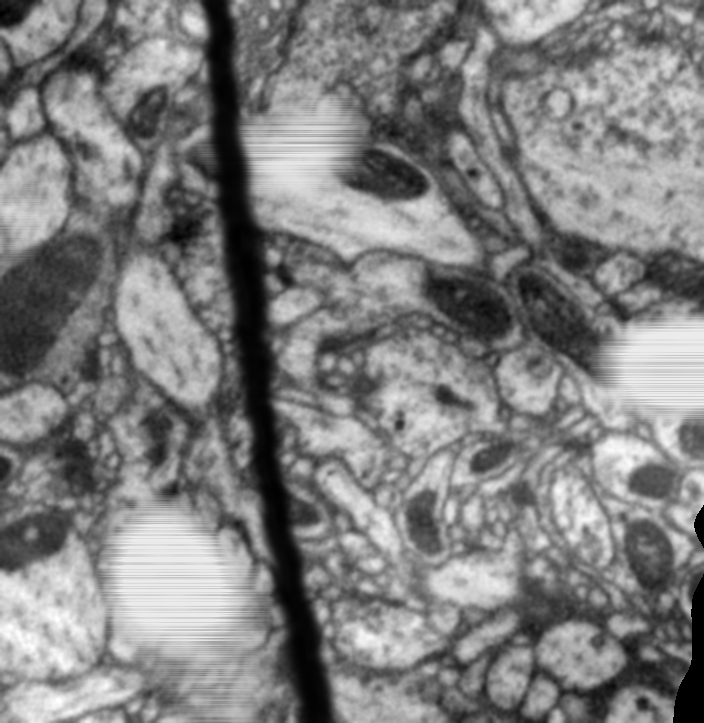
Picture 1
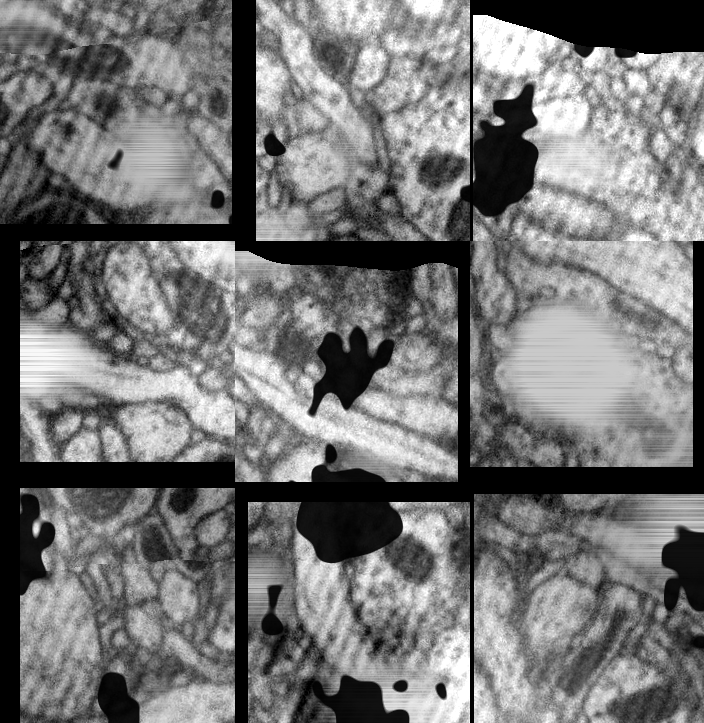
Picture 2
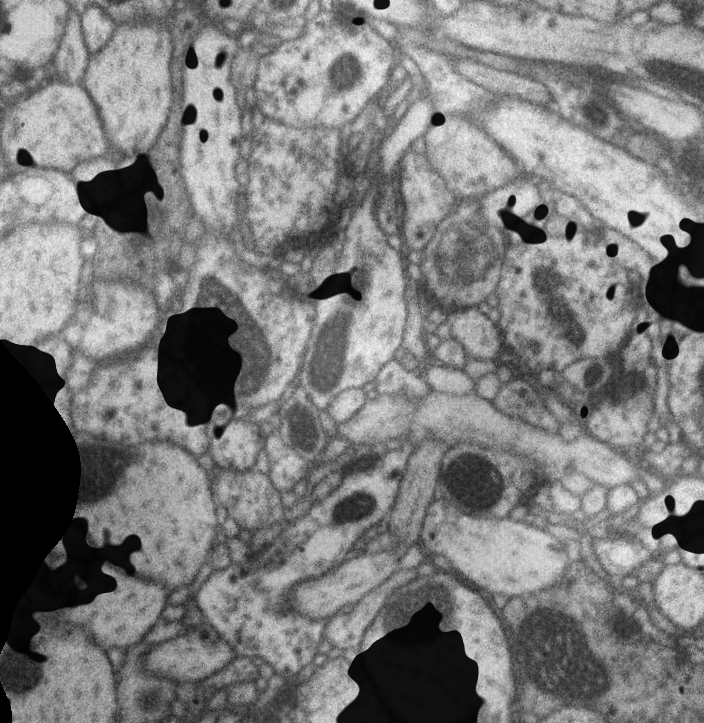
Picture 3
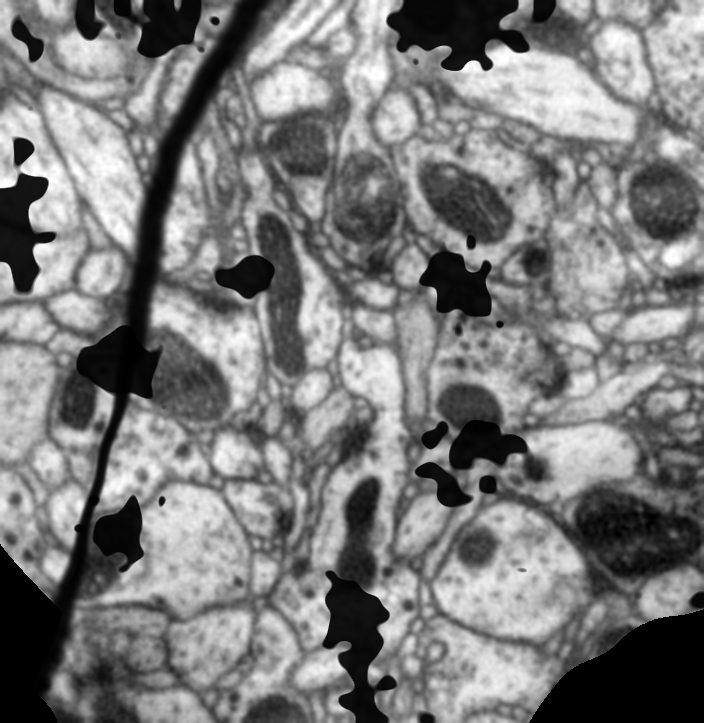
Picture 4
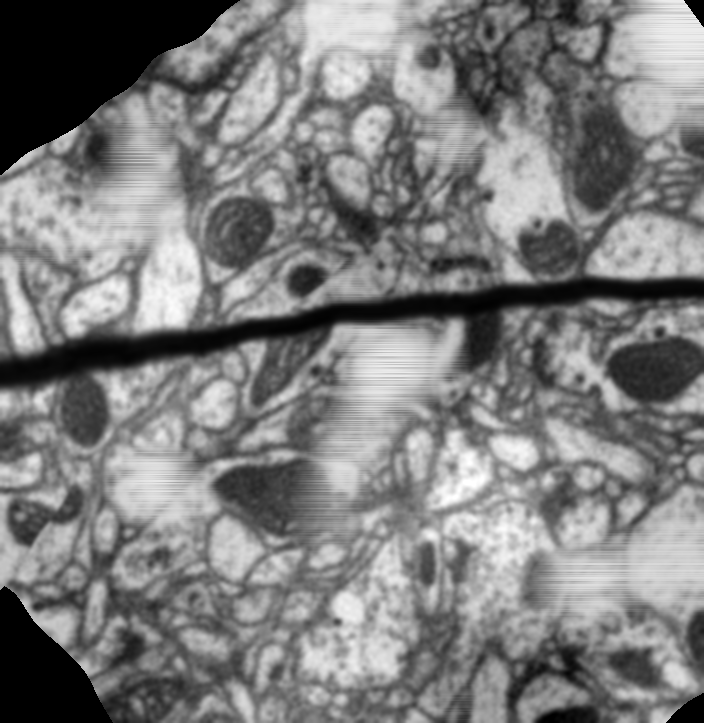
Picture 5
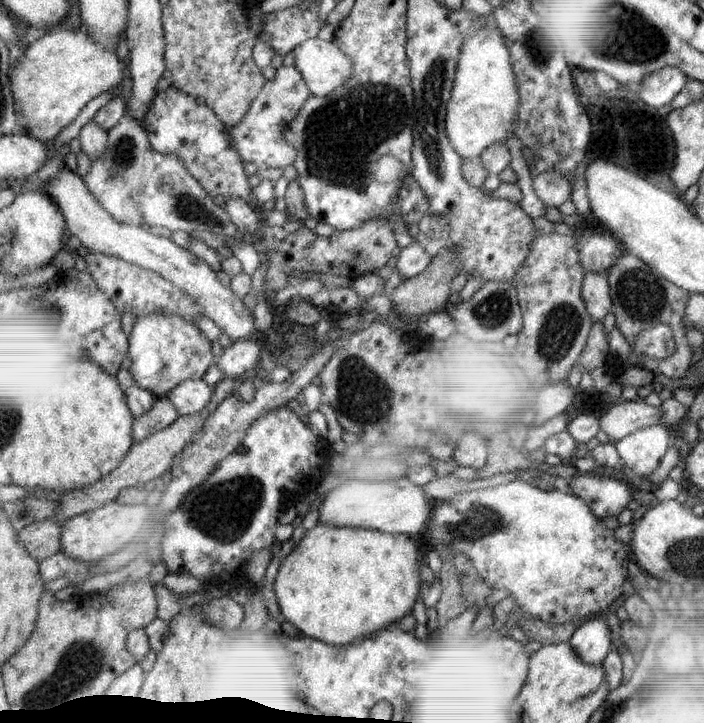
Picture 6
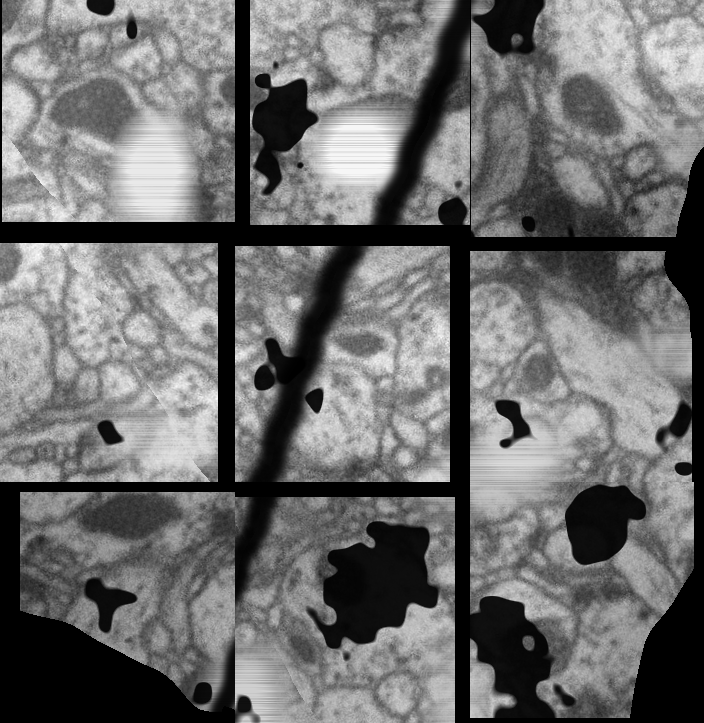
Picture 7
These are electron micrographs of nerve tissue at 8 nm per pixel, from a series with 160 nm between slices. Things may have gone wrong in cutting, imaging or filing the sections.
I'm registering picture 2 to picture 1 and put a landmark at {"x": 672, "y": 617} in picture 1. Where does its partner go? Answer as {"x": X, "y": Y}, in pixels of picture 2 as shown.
{"x": 234, "y": 392}

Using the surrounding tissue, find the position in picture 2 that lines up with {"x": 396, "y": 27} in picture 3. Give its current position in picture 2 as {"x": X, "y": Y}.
{"x": 243, "y": 398}

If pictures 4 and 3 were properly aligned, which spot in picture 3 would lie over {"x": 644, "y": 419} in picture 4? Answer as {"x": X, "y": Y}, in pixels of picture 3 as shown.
{"x": 611, "y": 560}

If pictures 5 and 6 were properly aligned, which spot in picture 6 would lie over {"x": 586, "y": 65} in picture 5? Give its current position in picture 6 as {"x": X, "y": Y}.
{"x": 567, "y": 646}

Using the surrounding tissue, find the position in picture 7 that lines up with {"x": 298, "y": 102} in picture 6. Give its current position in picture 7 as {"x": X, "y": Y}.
{"x": 326, "y": 89}

